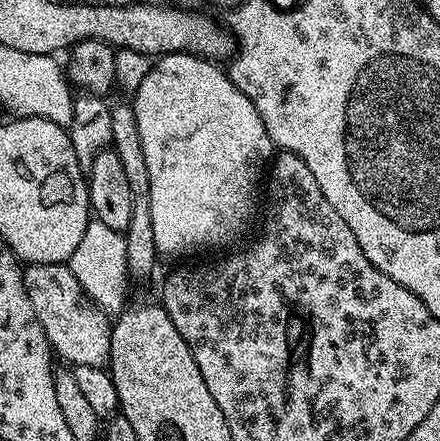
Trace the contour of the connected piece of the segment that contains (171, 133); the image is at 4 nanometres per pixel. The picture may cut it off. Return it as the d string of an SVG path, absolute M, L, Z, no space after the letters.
M187 52L166 54L155 59L152 70L138 84L131 99L134 116L138 120L138 136L142 140L142 152L146 152L146 172L150 172L150 220L154 220L154 244L161 255L196 254L199 250L212 250L215 246L224 246L227 242L236 242L244 234L244 229L252 222L252 213L256 210L256 185L261 185L266 174L266 167L274 157L274 147L262 124L262 116L250 104L250 100L235 84L228 79L227 73L220 70L215 61L205 60Z

